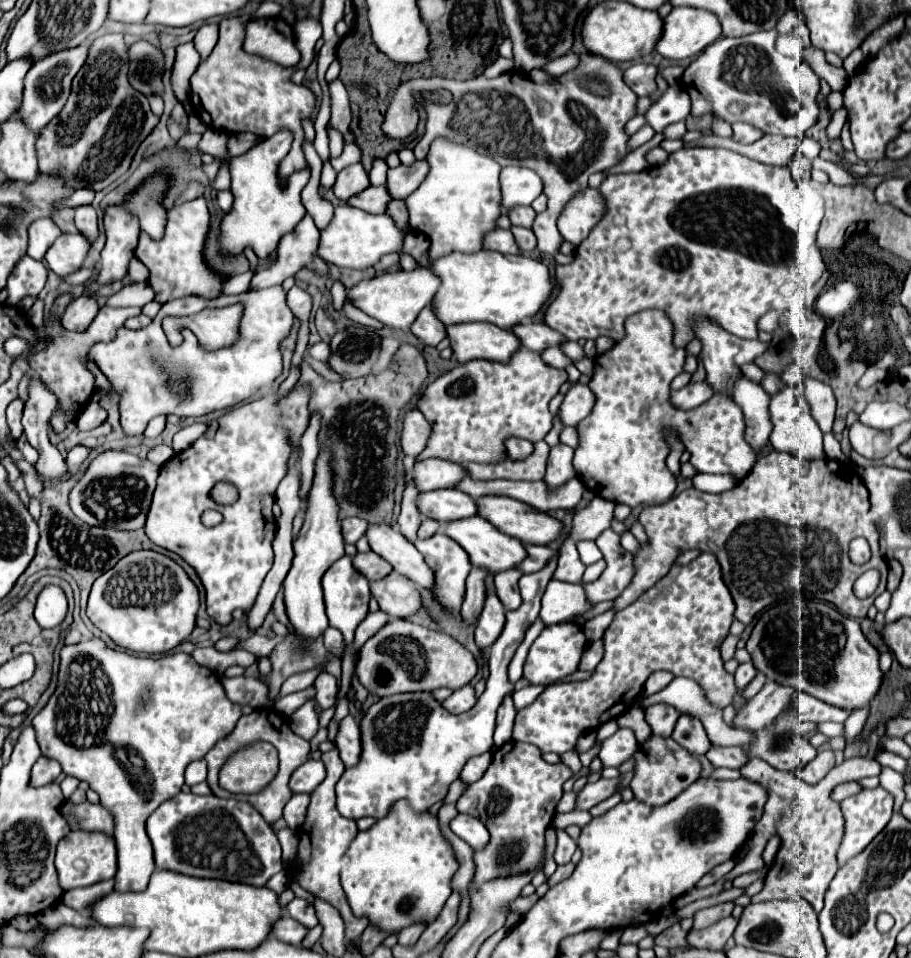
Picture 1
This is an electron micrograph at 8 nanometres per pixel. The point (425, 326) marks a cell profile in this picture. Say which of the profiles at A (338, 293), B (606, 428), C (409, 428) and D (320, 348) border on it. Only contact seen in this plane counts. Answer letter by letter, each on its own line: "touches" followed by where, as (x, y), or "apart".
A: apart
B: apart
C: apart
D: apart

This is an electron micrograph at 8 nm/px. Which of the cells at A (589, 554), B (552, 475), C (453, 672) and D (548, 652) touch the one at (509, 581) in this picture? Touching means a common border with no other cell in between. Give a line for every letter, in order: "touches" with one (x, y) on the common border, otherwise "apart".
A: apart
B: apart
C: apart
D: apart

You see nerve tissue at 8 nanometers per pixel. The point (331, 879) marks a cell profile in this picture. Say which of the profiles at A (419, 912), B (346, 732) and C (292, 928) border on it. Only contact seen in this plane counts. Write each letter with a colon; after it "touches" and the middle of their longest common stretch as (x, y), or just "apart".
A: touches (339, 877)
B: touches (340, 757)
C: apart

